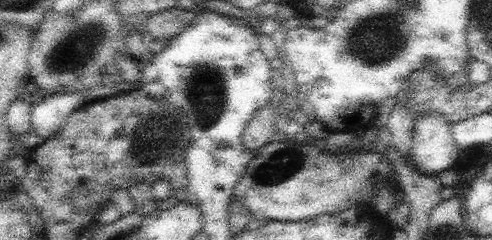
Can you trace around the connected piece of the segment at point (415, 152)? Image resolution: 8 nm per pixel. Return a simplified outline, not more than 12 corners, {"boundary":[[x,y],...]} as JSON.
{"boundary":[[439,112],[416,121],[410,164],[450,169],[460,147]]}

